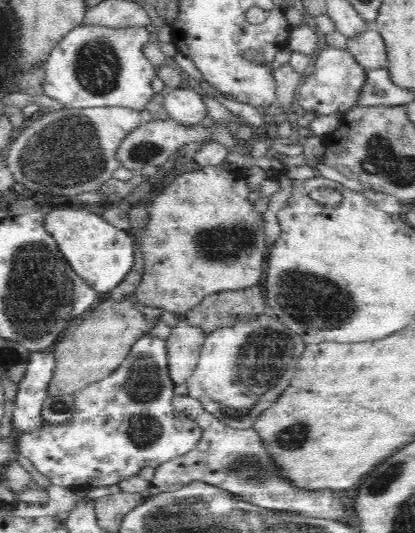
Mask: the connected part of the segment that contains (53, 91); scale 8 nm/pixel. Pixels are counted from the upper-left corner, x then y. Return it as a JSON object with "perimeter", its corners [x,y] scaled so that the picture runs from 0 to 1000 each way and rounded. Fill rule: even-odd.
{"perimeter":[[[188,45],[133,84],[106,118],[106,176],[161,203],[296,199],[340,210],[373,178],[364,165],[373,128],[345,101],[345,84],[366,75],[371,62],[359,51],[263,53],[239,45]]]}

